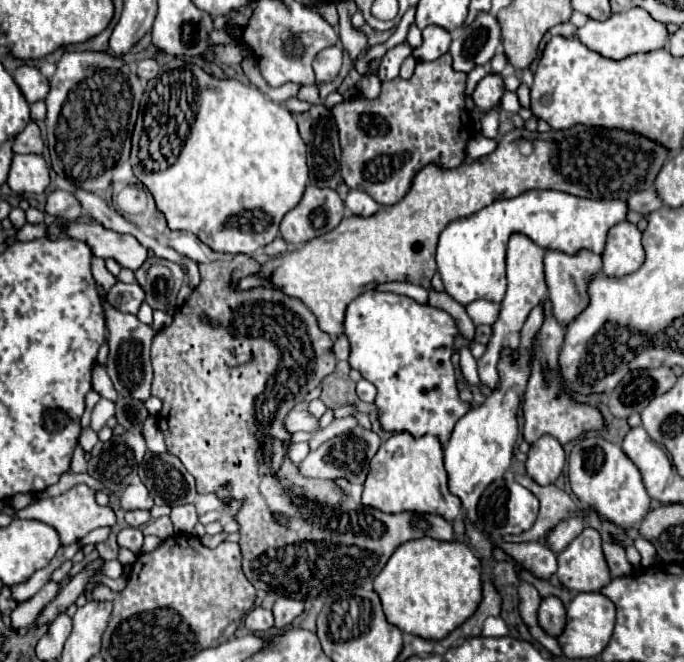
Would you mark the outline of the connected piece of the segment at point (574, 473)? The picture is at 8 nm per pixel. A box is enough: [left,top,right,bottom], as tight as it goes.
[569,437,649,529]

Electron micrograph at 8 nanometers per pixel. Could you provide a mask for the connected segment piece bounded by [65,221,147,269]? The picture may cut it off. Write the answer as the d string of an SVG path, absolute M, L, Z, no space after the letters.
M97 221L91 223L67 223L65 233L73 239L85 241L95 257L115 259L121 267L139 269L147 259L147 249L133 237L105 229Z

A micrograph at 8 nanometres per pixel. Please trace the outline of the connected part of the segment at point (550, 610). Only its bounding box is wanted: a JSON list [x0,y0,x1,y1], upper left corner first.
[539,595,565,637]

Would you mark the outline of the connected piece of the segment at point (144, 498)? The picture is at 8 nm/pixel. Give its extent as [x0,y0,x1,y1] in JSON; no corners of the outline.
[121,483,153,511]

